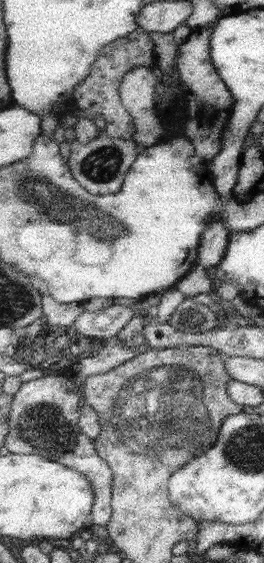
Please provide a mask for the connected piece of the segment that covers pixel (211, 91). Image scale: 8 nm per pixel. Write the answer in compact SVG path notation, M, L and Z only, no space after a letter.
M213 26L193 29L188 41L181 46L180 57L177 60L179 77L187 86L185 94L189 106L186 116L187 128L185 128L187 137L193 140L199 154L203 154L203 158L207 160L213 160L221 152L223 130L226 128L234 105L232 92L213 64L211 52L213 33Z

